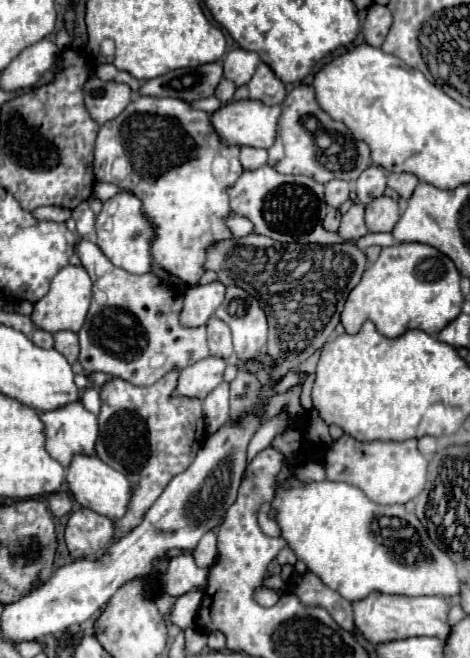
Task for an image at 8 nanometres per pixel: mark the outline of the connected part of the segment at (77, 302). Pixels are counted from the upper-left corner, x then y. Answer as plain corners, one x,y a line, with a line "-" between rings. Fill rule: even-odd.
66,265
52,279
50,291
34,305
32,321
34,321
36,327
40,327
40,329
44,329
48,333
78,331
82,327
84,319
86,319
86,313
88,313
88,307
90,307
90,299
92,299
92,281
90,281
88,271
84,267

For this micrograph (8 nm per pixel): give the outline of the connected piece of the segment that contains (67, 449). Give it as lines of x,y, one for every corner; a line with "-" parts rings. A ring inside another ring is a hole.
80,401
68,403
54,411
40,413
44,423
46,451
68,467
72,455
94,453
98,437
98,419
94,413
86,411

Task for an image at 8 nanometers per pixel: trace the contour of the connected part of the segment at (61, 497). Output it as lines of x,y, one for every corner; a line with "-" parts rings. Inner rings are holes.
58,491
58,493
52,493
52,495
48,497
48,507
50,507
50,511
52,511
54,517
62,517
62,515
70,513
70,509
72,509
72,499
70,499
68,493

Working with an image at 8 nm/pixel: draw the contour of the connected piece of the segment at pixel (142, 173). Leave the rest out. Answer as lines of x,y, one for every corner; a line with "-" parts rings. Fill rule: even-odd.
136,97
124,109
124,113
100,127
94,143
96,179
116,183
120,189
128,189
140,197
144,213
148,213
148,217
156,221
156,229
160,229
160,237
156,237
156,245
152,245
154,263
180,277
190,287
198,285
198,279
204,273
204,253
208,245
232,237
224,221
232,213
226,189
236,183
242,171
244,169
238,161
238,147
228,147
220,141
210,125
210,113
196,111
188,103
170,97
-
118,157
124,157
130,167
124,171
124,179
116,177
114,173
114,161

